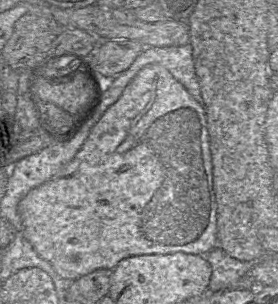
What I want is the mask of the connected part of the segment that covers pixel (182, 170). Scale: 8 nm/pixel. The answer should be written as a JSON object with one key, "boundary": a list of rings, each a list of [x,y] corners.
{"boundary":[[[151,64],[143,68],[124,89],[120,98],[102,115],[77,152],[50,180],[32,189],[19,203],[23,234],[37,254],[48,261],[64,279],[77,280],[97,269],[110,269],[128,257],[184,252],[202,255],[218,246],[217,201],[213,184],[213,163],[205,109],[186,88],[163,66]]]}

